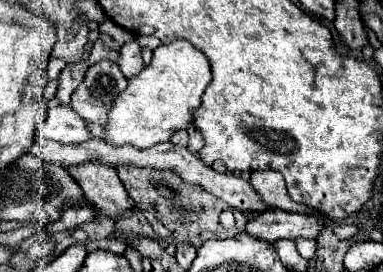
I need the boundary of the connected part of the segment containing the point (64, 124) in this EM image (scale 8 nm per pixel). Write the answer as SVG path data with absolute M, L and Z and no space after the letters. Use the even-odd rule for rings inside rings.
M52 105L46 113L46 119L38 123L36 135L48 137L58 143L84 143L90 139L86 121L78 117L70 105Z

